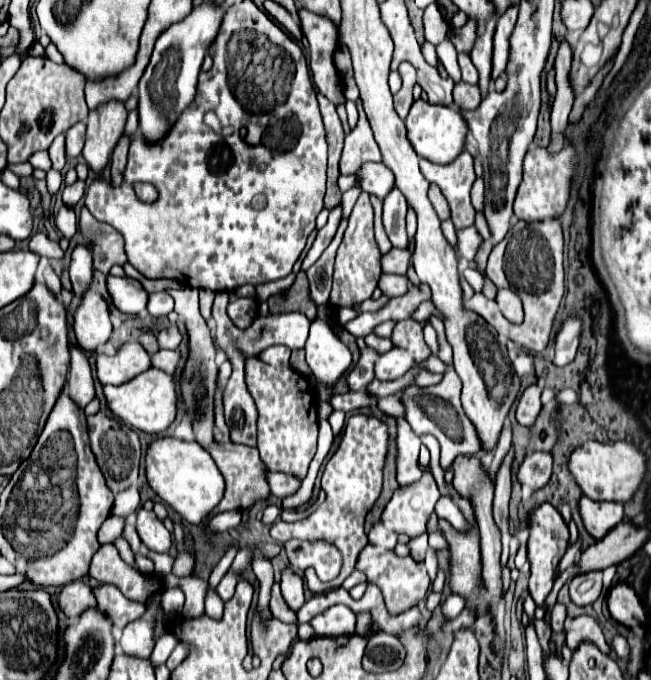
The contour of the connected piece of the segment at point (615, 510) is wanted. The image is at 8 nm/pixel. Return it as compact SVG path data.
M588 497L580 499L580 515L584 521L586 531L594 539L602 539L610 529L614 529L624 519L622 503L608 503L608 501L592 501Z

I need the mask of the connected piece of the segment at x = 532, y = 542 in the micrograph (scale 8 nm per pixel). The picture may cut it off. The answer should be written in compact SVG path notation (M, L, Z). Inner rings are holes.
M542 503L532 515L530 515L530 537L528 537L528 559L532 565L532 575L530 575L530 595L536 601L538 607L546 605L546 597L552 591L552 585L558 577L558 565L560 559L564 557L566 549L570 547L570 531L568 523L562 519L556 507L550 503Z

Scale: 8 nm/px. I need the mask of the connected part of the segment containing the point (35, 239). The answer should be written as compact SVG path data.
M36 233L30 237L30 249L48 259L62 259L64 251L60 249L58 241L52 241L46 233Z

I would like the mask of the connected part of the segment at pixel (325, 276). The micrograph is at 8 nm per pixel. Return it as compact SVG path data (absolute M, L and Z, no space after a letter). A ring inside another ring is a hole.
M342 219L332 243L326 247L322 257L306 271L308 281L310 281L310 295L316 303L328 303L328 295L330 295L330 287L332 287L332 273L334 273L334 257L336 257L338 245L342 241L344 229L346 229L346 219Z

